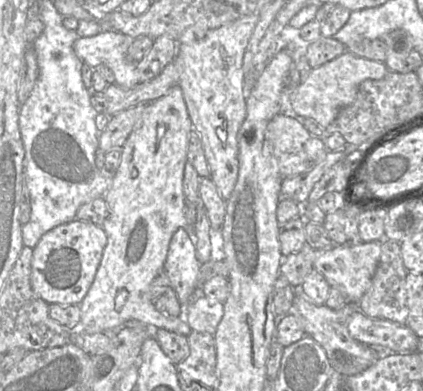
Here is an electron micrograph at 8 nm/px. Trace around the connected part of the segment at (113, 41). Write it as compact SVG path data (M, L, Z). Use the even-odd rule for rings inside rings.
M113 29L99 34L78 38L74 45L75 54L92 67L107 66L114 74L116 85L131 88L139 84L136 65L127 60L127 51L134 38Z

